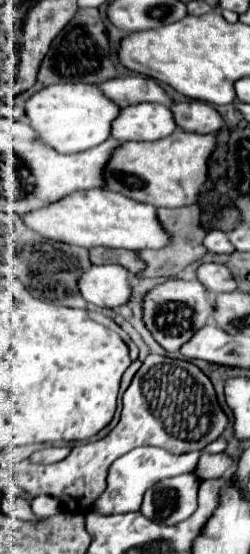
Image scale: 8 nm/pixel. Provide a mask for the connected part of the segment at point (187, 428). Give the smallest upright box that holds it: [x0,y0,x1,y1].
[16,355,228,515]

